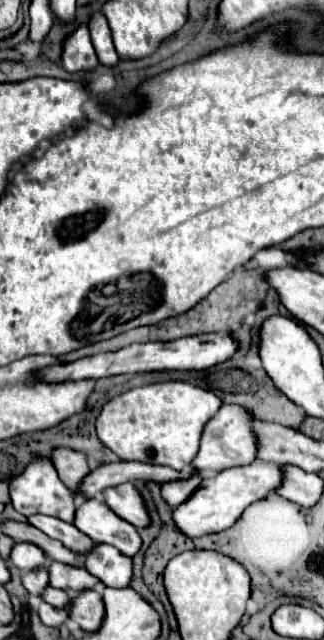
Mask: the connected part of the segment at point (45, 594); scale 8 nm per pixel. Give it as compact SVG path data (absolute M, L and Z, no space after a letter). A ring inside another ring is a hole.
M47 586L47 588L41 592L41 600L45 600L47 604L51 604L51 606L55 606L55 608L65 608L71 598L67 596L67 592L55 590L55 588Z

